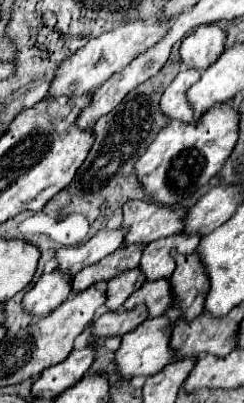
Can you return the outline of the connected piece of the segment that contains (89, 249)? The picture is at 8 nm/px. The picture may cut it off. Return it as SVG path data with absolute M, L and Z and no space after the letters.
M103 229L79 247L57 249L55 257L53 257L55 259L55 269L73 277L77 271L81 271L81 269L85 269L93 263L99 263L99 259L117 251L121 247L121 241L123 241L123 231Z

